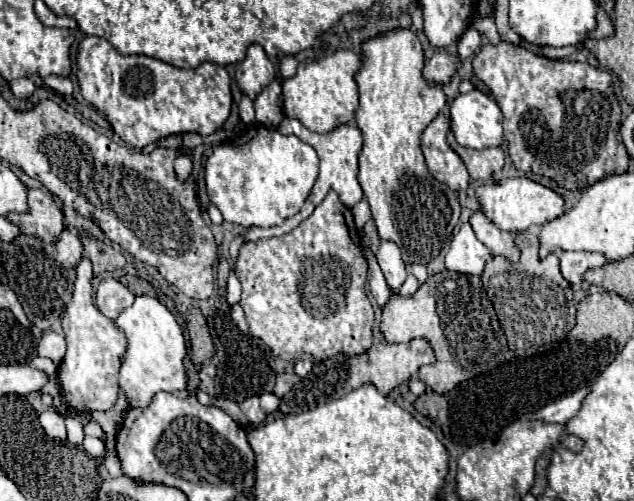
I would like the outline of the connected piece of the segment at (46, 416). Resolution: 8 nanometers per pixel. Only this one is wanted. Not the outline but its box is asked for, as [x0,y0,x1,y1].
[40,408,66,438]

